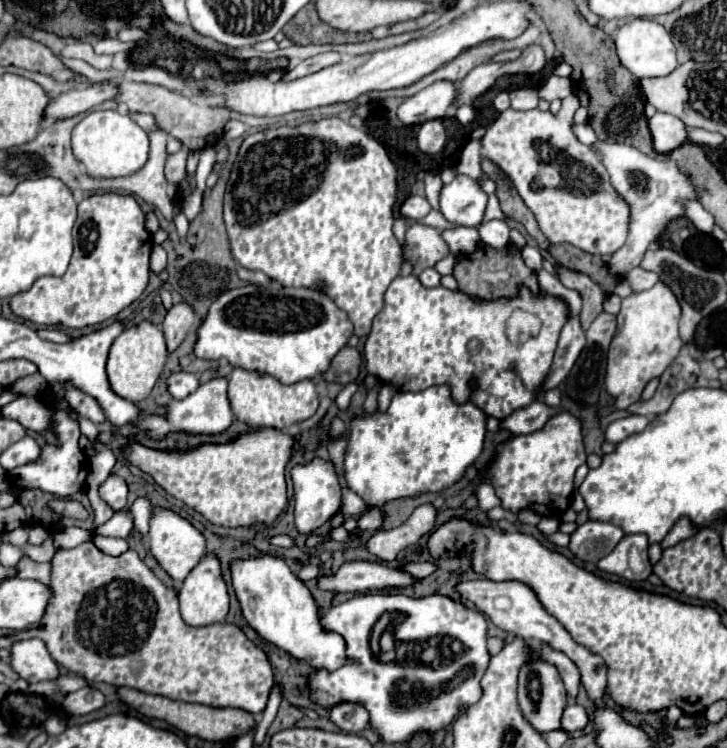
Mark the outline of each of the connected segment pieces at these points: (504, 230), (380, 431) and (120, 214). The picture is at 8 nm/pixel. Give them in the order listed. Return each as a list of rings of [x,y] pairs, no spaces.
[[[494,219],[494,221],[482,223],[478,227],[478,233],[480,233],[482,243],[490,245],[494,249],[502,249],[502,247],[506,247],[510,243],[510,227],[502,219]]]
[[[446,385],[428,387],[418,393],[396,393],[386,413],[364,415],[350,423],[348,451],[344,457],[346,481],[352,491],[356,491],[366,505],[384,505],[386,501],[414,497],[424,491],[442,491],[448,485],[456,483],[466,467],[470,467],[482,453],[484,433],[486,433],[486,415],[472,403],[456,405],[450,397]]]
[[[102,193],[82,199],[72,233],[74,255],[68,271],[62,277],[42,277],[28,291],[10,297],[16,317],[36,325],[80,329],[114,317],[142,295],[150,277],[152,235],[146,231],[144,213],[132,195]]]

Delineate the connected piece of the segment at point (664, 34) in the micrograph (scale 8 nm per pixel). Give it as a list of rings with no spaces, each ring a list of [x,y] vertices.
[[[632,19],[626,25],[618,27],[612,33],[612,39],[614,39],[614,45],[616,45],[616,53],[620,57],[620,63],[636,79],[664,77],[664,75],[670,75],[678,67],[676,49],[674,49],[670,33],[660,23],[656,23],[652,19]]]

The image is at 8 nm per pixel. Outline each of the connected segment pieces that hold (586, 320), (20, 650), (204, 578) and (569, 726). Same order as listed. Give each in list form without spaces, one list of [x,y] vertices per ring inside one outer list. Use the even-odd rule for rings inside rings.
[[[558,267],[558,273],[560,273],[560,281],[566,285],[566,287],[572,287],[580,293],[584,305],[582,305],[582,315],[580,315],[580,321],[582,321],[582,327],[588,329],[592,319],[596,319],[596,315],[602,313],[602,303],[604,303],[604,293],[600,291],[600,287],[584,273],[576,273],[576,271],[570,271],[570,269],[564,269],[564,267]]]
[[[40,639],[16,641],[10,647],[10,667],[28,683],[58,677],[58,665]]]
[[[204,555],[204,559],[190,571],[186,581],[182,583],[178,597],[180,597],[182,619],[188,625],[194,625],[194,627],[214,625],[214,623],[222,623],[226,619],[226,615],[228,615],[228,591],[226,591],[224,579],[220,575],[220,563],[216,561],[214,555]]]
[[[572,703],[568,707],[564,707],[564,715],[562,715],[562,729],[564,731],[578,731],[588,723],[588,713],[584,707]]]

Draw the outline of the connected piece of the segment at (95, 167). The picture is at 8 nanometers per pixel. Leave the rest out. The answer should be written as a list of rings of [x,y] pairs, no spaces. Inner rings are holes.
[[[92,111],[72,131],[72,149],[90,177],[126,177],[148,161],[148,133],[120,111]]]

